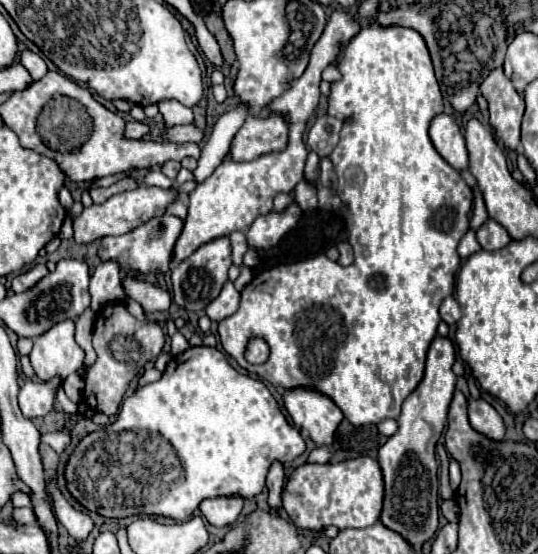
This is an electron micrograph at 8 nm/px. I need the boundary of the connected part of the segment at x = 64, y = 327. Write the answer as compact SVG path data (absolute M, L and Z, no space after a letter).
M65 319L55 323L49 331L35 337L31 351L31 365L41 381L55 375L67 377L83 365L83 349L75 341L75 321Z

